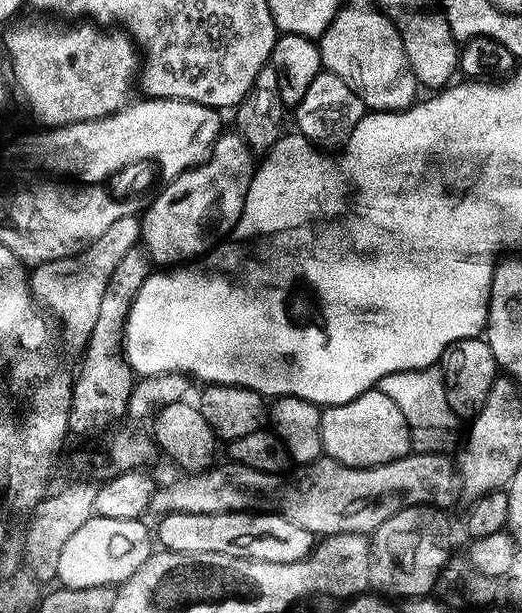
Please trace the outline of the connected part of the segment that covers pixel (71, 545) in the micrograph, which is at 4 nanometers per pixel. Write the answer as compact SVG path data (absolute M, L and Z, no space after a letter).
M93 518L81 526L61 554L57 582L72 589L117 588L138 572L156 550L156 539L142 519L106 520Z

